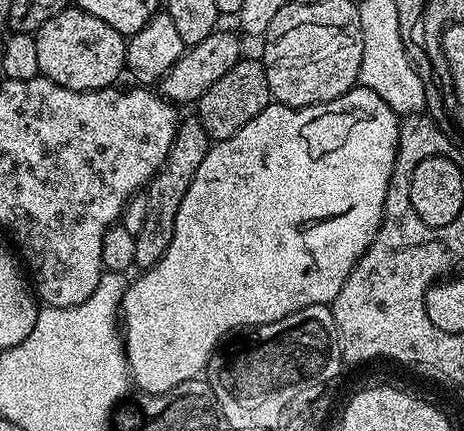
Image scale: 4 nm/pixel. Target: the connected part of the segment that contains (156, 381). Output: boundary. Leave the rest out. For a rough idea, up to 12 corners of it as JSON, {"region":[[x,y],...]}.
{"region":[[270,103],[215,142],[120,304],[130,381],[331,306],[398,114]]}

